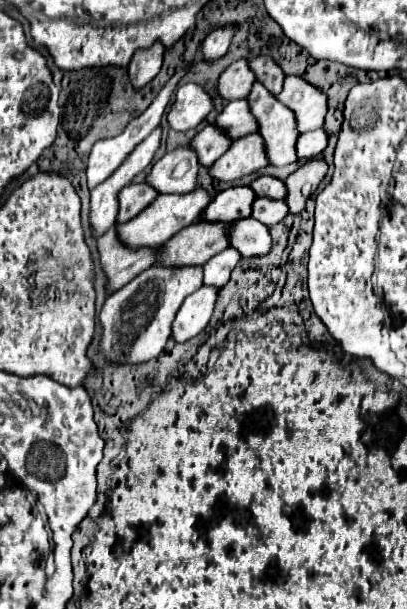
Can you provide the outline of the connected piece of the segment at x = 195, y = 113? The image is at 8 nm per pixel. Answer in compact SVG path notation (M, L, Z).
M195 83L181 85L175 93L171 109L167 113L167 123L175 131L187 131L197 127L213 109L211 97Z

